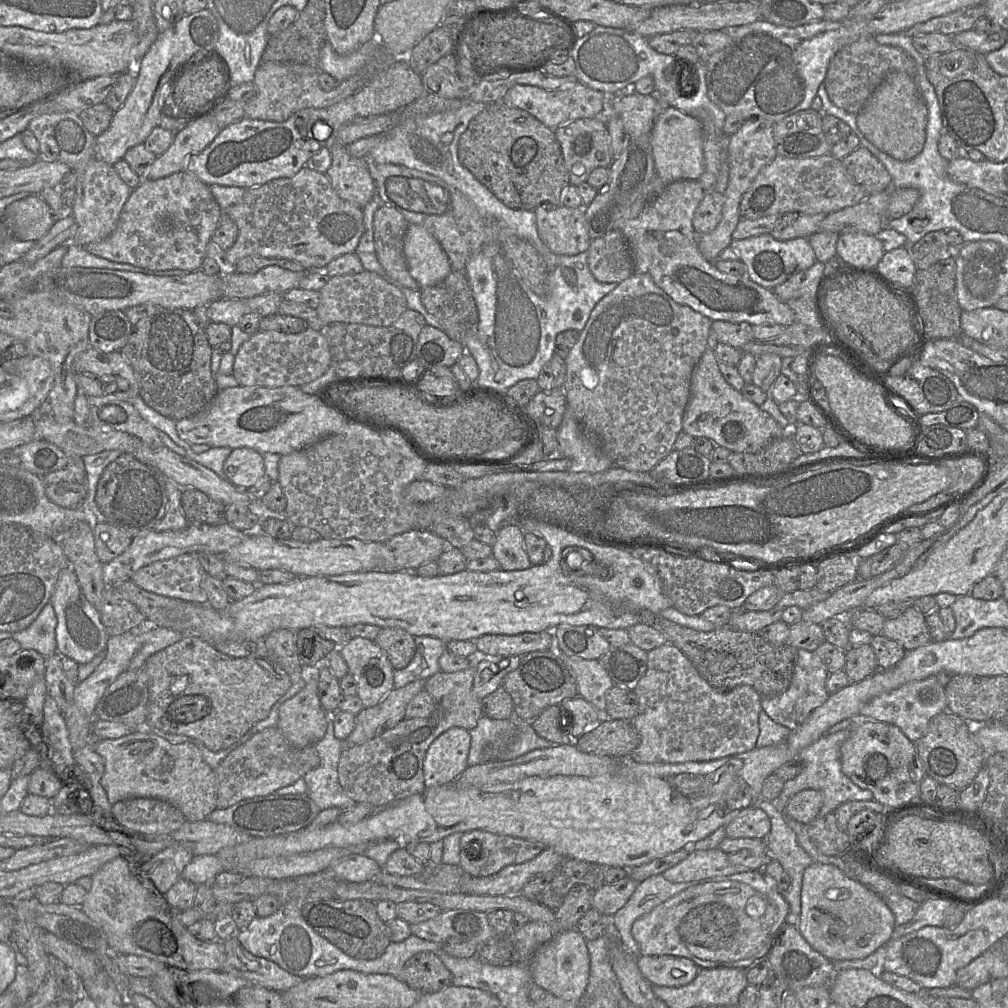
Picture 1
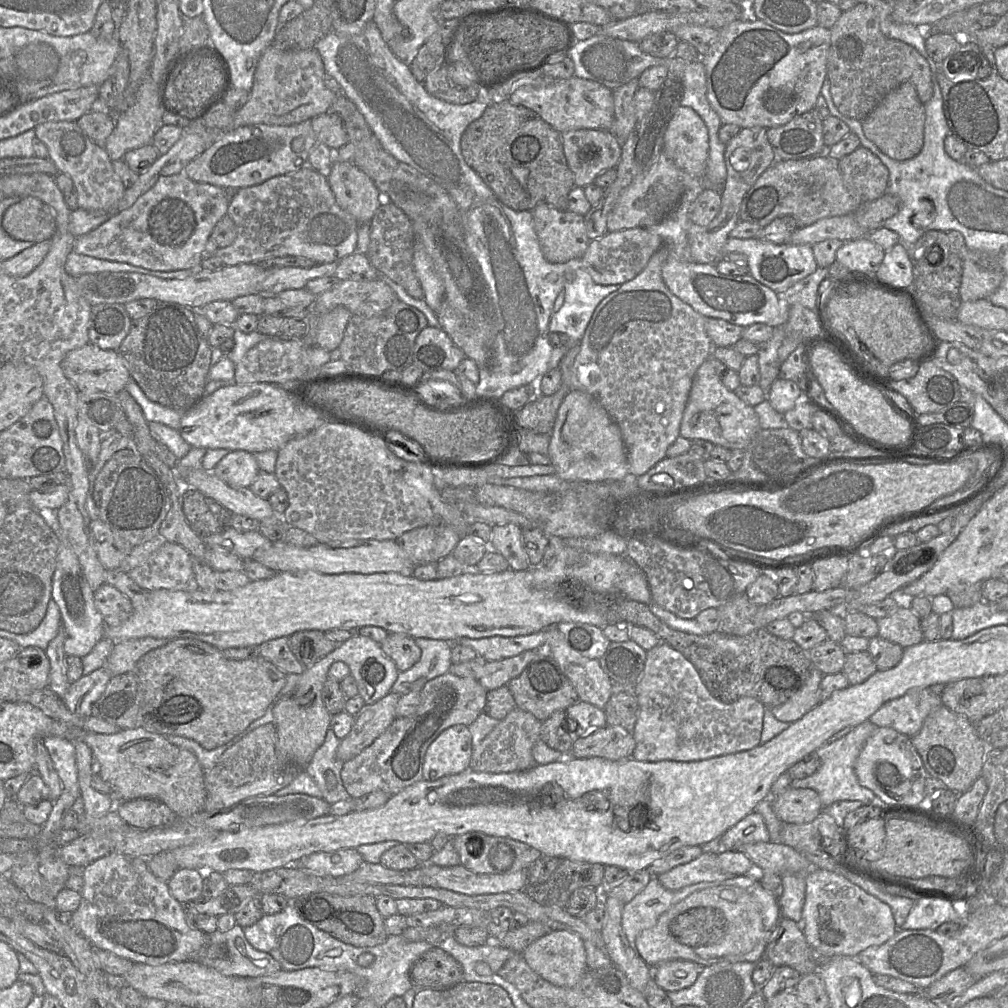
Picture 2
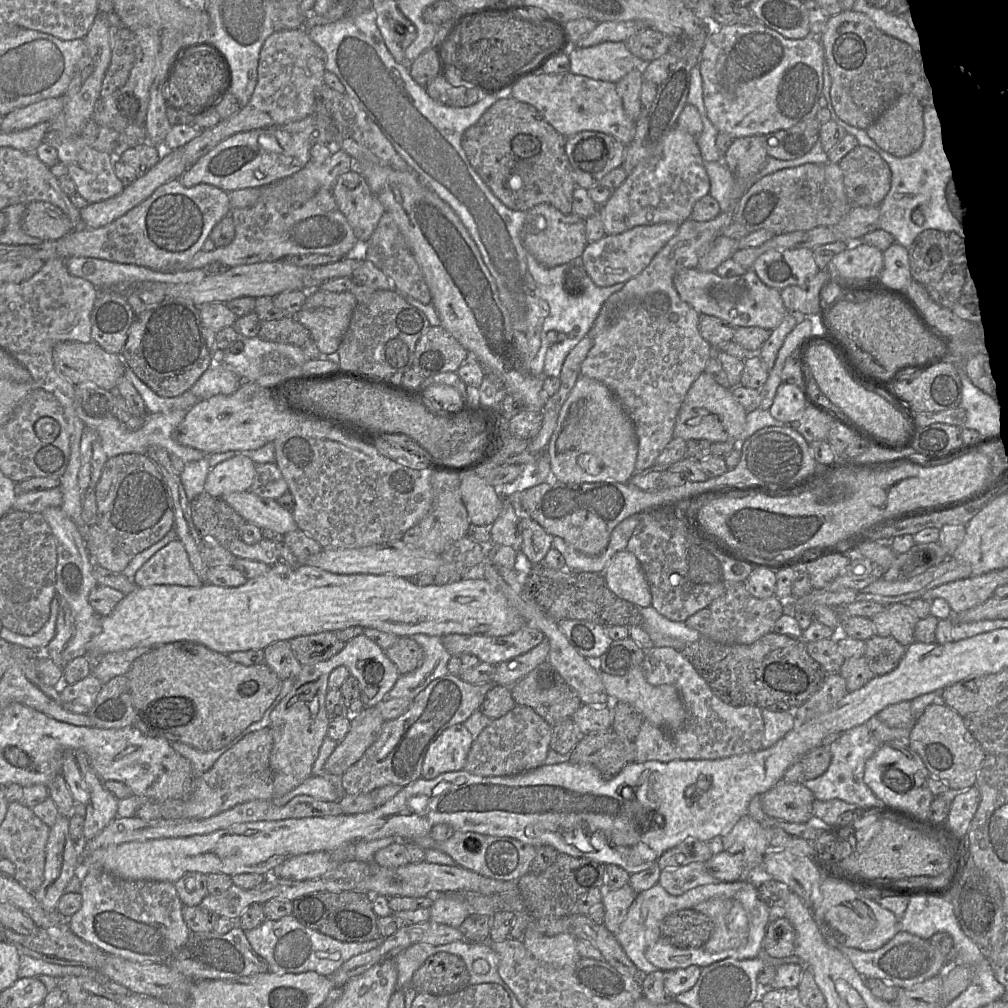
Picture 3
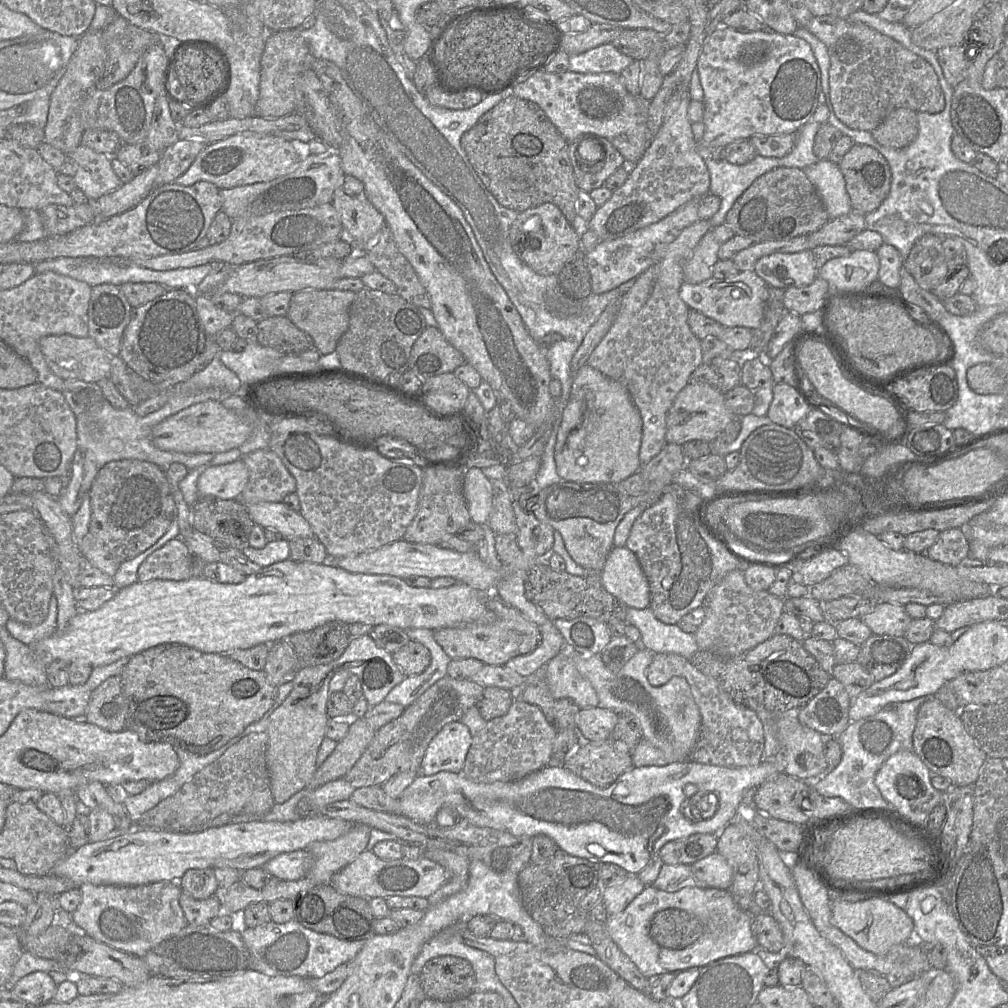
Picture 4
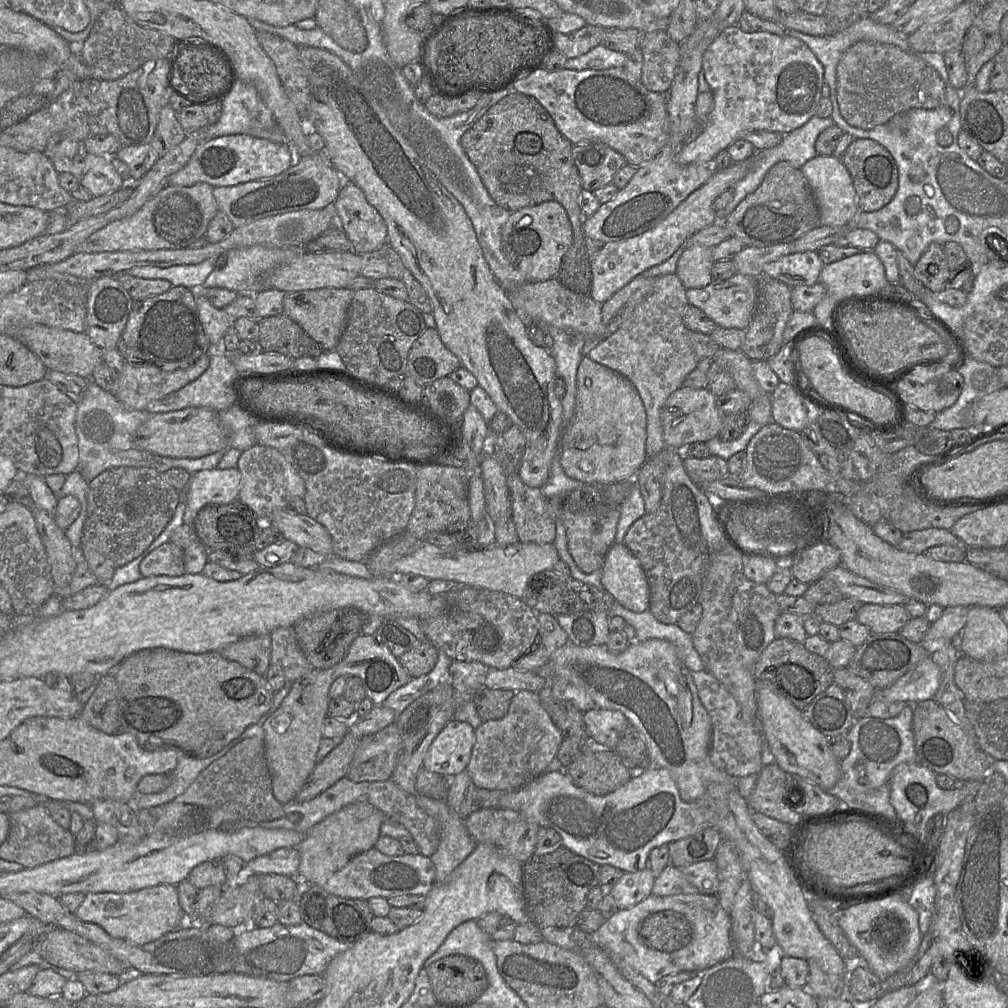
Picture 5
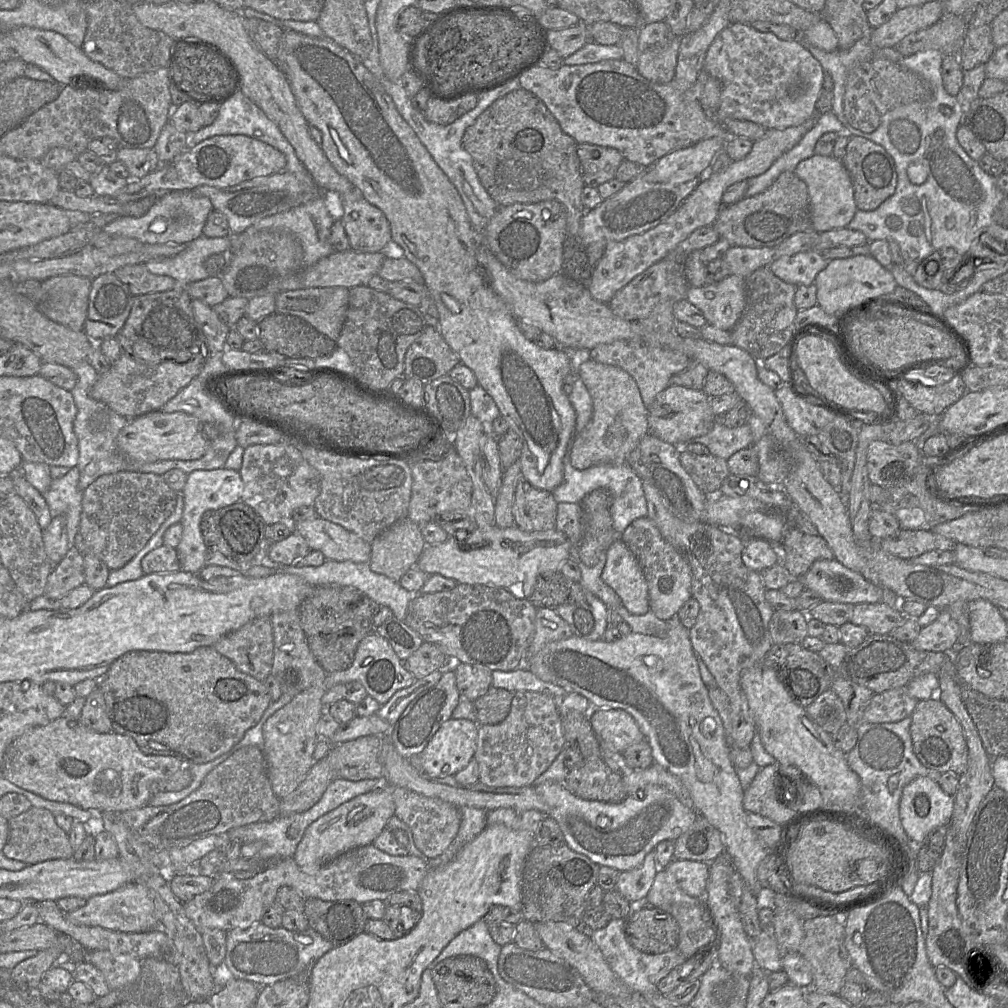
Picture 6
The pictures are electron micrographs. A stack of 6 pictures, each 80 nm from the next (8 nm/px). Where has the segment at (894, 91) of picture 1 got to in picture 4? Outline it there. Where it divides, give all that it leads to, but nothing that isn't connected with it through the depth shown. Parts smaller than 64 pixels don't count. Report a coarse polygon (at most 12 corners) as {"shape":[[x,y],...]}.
{"shape":[[893,110],[871,134],[902,149],[918,135],[917,113]]}

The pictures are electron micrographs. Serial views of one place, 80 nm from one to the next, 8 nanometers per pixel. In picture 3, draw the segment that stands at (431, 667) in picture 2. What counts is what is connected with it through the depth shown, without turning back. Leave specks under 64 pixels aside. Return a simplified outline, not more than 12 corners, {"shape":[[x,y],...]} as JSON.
{"shape":[[415,634],[423,661],[399,676],[389,698],[413,700],[449,674],[441,637]]}

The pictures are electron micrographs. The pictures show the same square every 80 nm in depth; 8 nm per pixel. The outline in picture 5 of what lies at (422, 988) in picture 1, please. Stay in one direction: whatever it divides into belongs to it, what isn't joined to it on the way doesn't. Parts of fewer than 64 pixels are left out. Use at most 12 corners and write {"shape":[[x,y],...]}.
{"shape":[[453,954],[427,968],[437,1003],[464,1006],[488,988],[478,960]]}

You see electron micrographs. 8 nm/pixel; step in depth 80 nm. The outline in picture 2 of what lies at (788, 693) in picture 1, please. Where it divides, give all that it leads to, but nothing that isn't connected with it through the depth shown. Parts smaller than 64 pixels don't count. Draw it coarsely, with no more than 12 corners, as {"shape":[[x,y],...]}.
{"shape":[[812,665],[802,687],[770,708],[791,724],[821,702],[822,672]]}

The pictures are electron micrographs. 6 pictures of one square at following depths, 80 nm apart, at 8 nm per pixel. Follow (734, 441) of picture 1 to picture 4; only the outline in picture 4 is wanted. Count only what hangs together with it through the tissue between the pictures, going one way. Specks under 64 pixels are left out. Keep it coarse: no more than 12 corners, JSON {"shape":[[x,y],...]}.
{"shape":[[689,382],[666,417],[666,441],[713,441],[734,419],[725,393]]}

